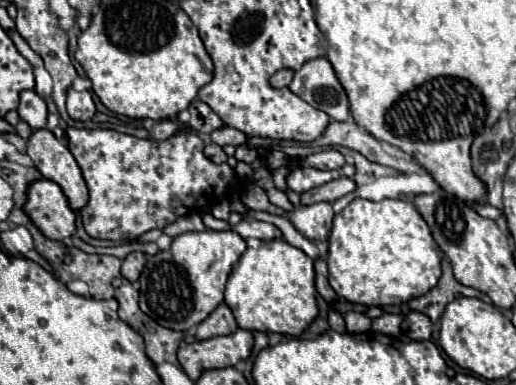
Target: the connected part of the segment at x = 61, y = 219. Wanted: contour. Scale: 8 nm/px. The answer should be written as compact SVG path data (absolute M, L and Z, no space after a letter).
M38 179L28 185L24 213L48 237L68 241L76 233L76 215L68 207L62 189L50 179Z

